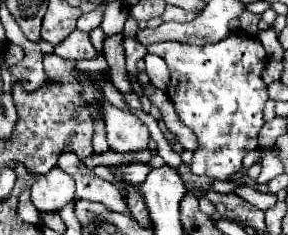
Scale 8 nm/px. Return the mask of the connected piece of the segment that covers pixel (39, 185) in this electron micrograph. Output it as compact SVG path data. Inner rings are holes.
M54 167L50 173L36 179L32 185L32 203L40 213L52 213L60 211L68 201L74 197L74 179Z

